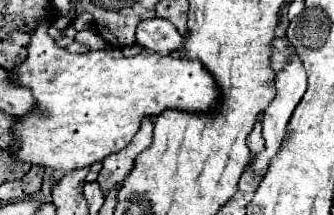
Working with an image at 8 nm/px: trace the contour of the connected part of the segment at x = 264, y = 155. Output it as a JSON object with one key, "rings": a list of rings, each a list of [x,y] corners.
{"rings":[[[287,42],[291,54],[289,54],[289,62],[279,70],[275,72],[275,78],[273,78],[273,88],[275,88],[275,98],[271,100],[271,104],[267,106],[267,110],[263,112],[263,138],[265,138],[265,150],[261,154],[257,154],[253,158],[253,162],[249,164],[249,168],[257,170],[257,172],[263,172],[267,170],[269,166],[269,160],[277,154],[283,138],[285,138],[285,132],[287,132],[287,122],[295,110],[295,106],[301,102],[305,90],[307,90],[307,74],[305,74],[305,68],[303,68],[303,62],[297,58],[297,52],[295,48]]]}

